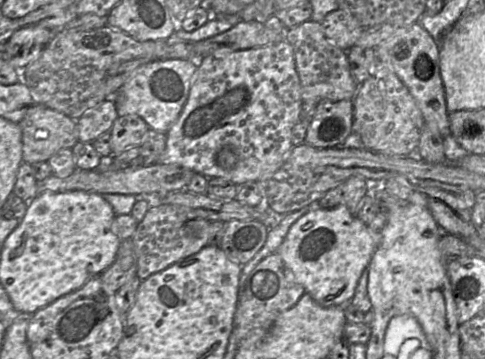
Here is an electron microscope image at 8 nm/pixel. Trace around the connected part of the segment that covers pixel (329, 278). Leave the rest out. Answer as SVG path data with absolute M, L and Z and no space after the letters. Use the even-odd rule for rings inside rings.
M344 205L304 214L289 229L276 251L288 272L318 304L324 307L350 303L359 278L368 269L375 242L367 224Z

